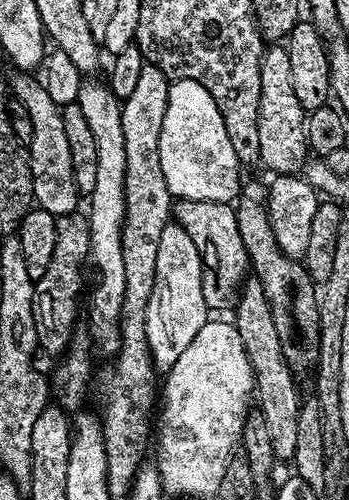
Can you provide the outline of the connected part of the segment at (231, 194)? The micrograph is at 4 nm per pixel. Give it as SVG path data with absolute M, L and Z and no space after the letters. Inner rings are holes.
M175 79L169 88L164 128L160 132L160 166L175 199L233 203L241 190L242 165L212 94L198 81Z

